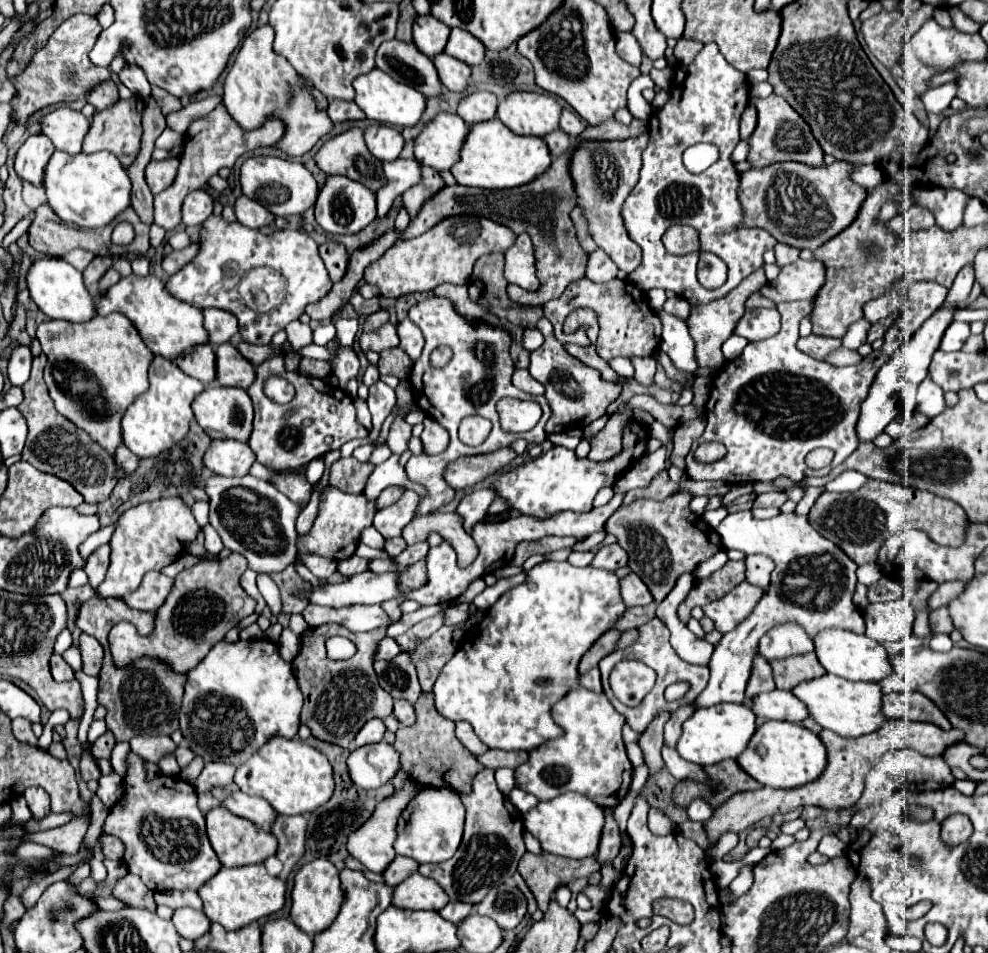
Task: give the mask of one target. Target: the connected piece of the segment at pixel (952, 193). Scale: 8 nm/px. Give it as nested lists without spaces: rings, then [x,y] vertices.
[[[920,188],[916,192],[916,204],[932,210],[936,224],[944,230],[956,230],[964,220],[964,210],[970,196],[956,188]]]

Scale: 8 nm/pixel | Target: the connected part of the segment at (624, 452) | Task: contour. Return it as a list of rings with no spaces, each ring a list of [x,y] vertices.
[[[630,420],[624,424],[624,438],[622,438],[622,450],[610,460],[604,462],[592,462],[588,458],[578,458],[574,450],[568,450],[564,446],[554,444],[548,452],[542,456],[510,470],[498,476],[494,482],[494,488],[500,498],[508,500],[512,510],[520,510],[522,514],[532,514],[546,518],[548,514],[560,512],[560,510],[572,510],[572,512],[588,512],[592,508],[594,496],[604,486],[614,486],[616,480],[624,470],[628,470],[634,462],[638,462],[646,450],[648,450],[648,426]]]

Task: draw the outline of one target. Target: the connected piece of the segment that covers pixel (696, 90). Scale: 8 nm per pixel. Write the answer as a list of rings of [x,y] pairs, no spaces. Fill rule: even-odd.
[[[706,44],[696,60],[692,62],[690,68],[682,70],[686,78],[680,80],[680,76],[674,76],[672,86],[670,86],[670,100],[664,104],[664,108],[656,110],[650,116],[650,142],[642,154],[644,166],[640,170],[640,180],[630,192],[630,196],[624,202],[622,208],[622,218],[628,228],[628,234],[634,238],[636,244],[642,246],[642,264],[628,276],[640,290],[650,290],[650,288],[672,288],[676,294],[682,294],[692,306],[708,304],[712,300],[718,300],[726,296],[732,288],[736,288],[748,274],[764,266],[764,252],[774,248],[776,240],[772,234],[768,234],[762,228],[748,228],[742,224],[744,220],[744,208],[738,200],[738,186],[740,186],[740,172],[736,170],[736,164],[732,162],[732,150],[740,142],[740,116],[748,106],[750,100],[750,86],[746,78],[738,78],[738,70],[732,68],[722,56],[716,44]],[[698,142],[710,142],[716,144],[720,150],[720,158],[714,166],[710,166],[702,174],[692,174],[684,168],[682,164],[682,152]],[[674,224],[688,224],[694,226],[700,232],[700,246],[704,252],[714,252],[728,264],[728,280],[724,286],[716,290],[706,290],[696,278],[696,264],[698,264],[698,254],[688,254],[688,256],[674,256],[668,254],[662,242],[662,234],[674,226]]]

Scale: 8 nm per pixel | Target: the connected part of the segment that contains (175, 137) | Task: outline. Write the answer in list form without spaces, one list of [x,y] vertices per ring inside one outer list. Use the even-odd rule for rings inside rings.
[[[166,128],[160,136],[158,136],[158,140],[156,140],[156,148],[164,148],[164,150],[170,150],[172,146],[178,146],[180,142],[182,142],[182,134],[178,134],[178,132],[174,132],[172,128]]]

